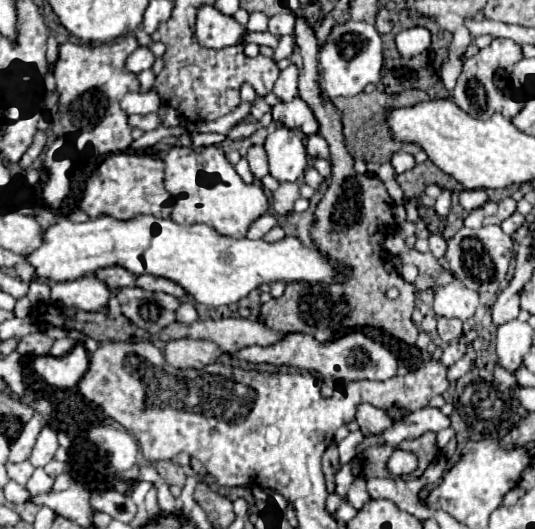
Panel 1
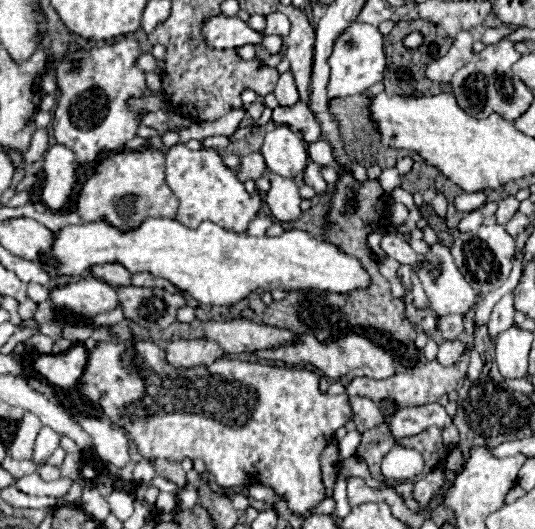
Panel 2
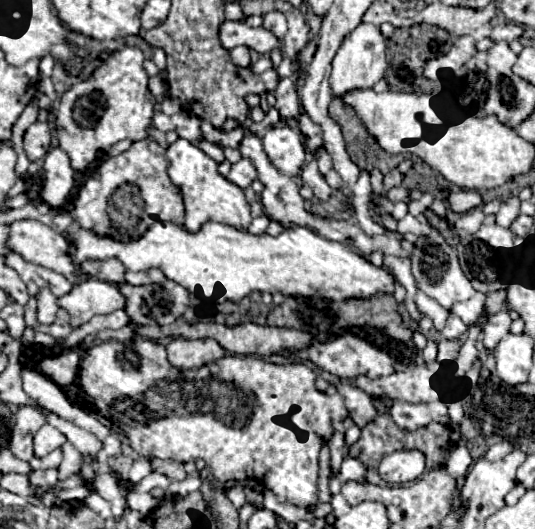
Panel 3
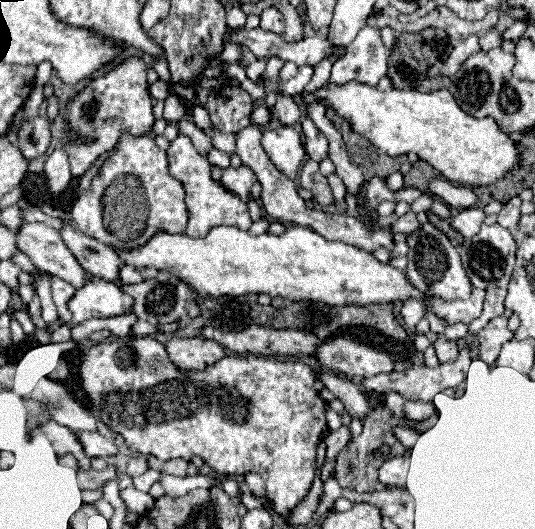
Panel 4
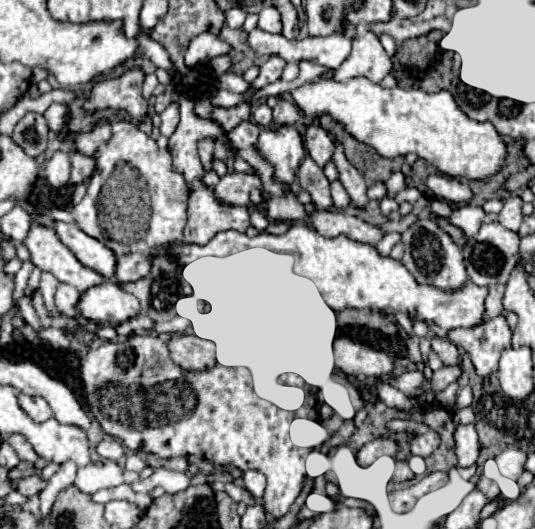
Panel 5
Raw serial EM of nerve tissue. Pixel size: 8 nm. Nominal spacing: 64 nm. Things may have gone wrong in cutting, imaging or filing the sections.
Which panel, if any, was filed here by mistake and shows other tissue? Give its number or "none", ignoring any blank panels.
none

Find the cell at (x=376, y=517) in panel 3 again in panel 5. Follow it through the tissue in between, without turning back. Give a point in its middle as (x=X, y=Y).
(x=337, y=526)

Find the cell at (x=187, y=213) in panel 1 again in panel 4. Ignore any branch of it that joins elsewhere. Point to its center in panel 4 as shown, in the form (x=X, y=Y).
(x=209, y=204)

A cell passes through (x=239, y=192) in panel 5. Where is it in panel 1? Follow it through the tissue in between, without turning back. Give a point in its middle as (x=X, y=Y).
(x=259, y=164)

